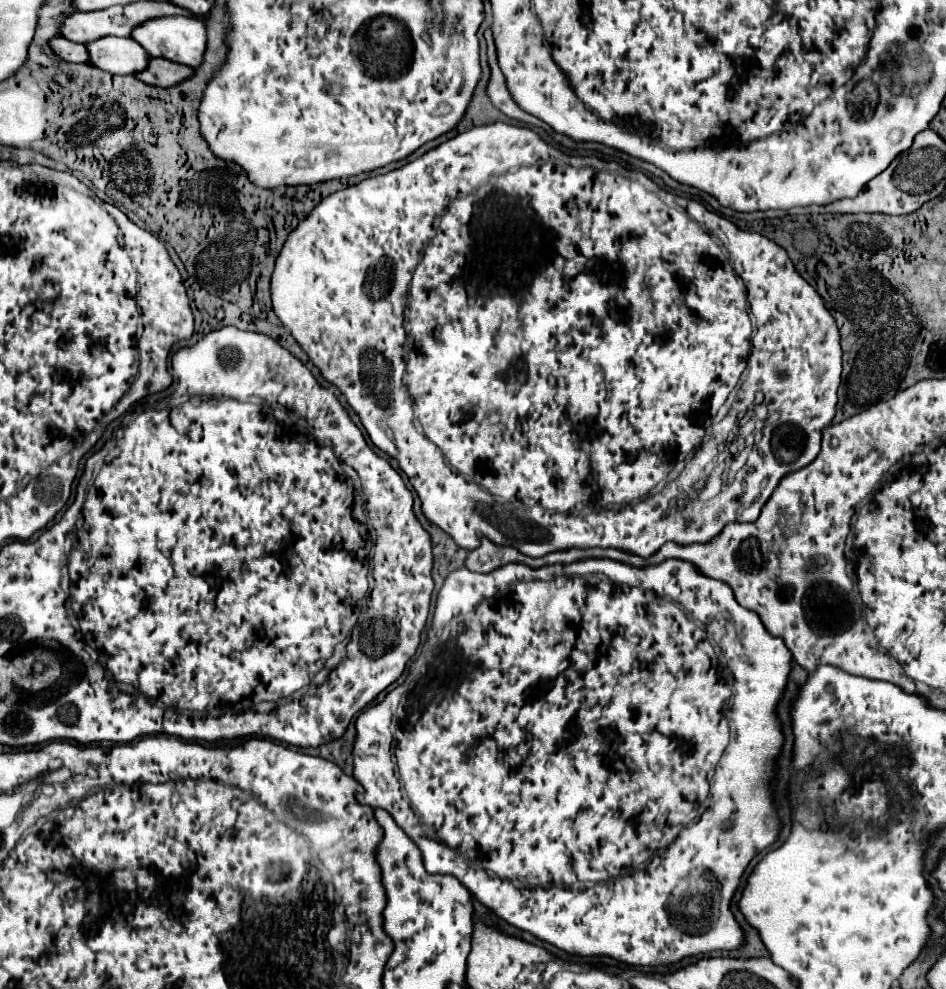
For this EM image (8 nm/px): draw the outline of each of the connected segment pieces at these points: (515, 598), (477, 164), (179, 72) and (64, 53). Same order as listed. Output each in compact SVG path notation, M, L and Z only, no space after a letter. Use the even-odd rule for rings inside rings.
M584 560L572 566L536 568L532 570L532 576L530 568L524 564L508 564L488 574L476 574L468 568L460 568L446 578L438 594L434 626L428 634L426 644L422 646L420 656L412 660L404 684L394 688L384 702L368 708L356 720L358 734L352 752L354 778L364 788L364 792L358 796L358 802L386 810L396 820L396 824L406 830L406 834L422 850L424 868L428 874L456 876L484 906L492 908L500 918L568 954L612 956L628 964L666 966L686 956L708 954L712 950L736 950L744 944L744 932L730 912L730 900L750 860L760 850L774 844L780 830L780 822L774 814L772 798L768 792L768 780L774 758L778 756L784 740L774 710L788 680L790 662L792 654L786 644L780 638L770 636L760 618L734 600L728 584L702 576L690 562L684 560L664 560L662 564L640 570L624 566L620 562ZM712 642L718 642L726 656L728 668L734 676L734 696L732 686L718 686L718 660ZM392 744L396 744L396 762L392 760L390 752ZM716 748L722 748L724 753L714 758ZM614 754L622 756L626 774L612 774L612 770L606 768L606 764L614 760ZM694 868L698 870L690 874L690 870ZM668 914L672 916L672 922L676 922L676 926L670 922Z
M494 122L480 128L470 128L398 170L366 178L356 186L348 186L326 196L324 202L320 202L288 234L276 258L270 280L270 298L280 324L294 336L322 376L330 384L338 386L338 390L346 396L346 402L360 416L372 444L390 458L398 460L410 484L422 498L422 512L426 518L440 526L458 546L466 550L478 548L480 534L494 544L512 546L532 558L542 558L546 554L570 548L616 548L648 558L666 542L676 542L680 546L706 544L714 540L730 522L756 520L780 478L792 472L792 468L808 466L818 456L822 438L820 430L828 428L836 414L836 390L840 386L842 372L838 326L816 290L796 272L788 254L772 240L736 228L730 220L706 210L696 200L686 200L658 188L638 170L628 170L624 166L620 168L616 164L594 168L590 164L600 164L600 160L596 156L566 156L562 150L546 144L536 132L522 126ZM702 210L706 210L706 230L702 228ZM746 292L750 310L756 318L752 354L752 324L746 306ZM746 358L750 366L746 386L754 384L764 394L768 410L780 414L774 426L768 426L766 440L760 440L760 454L756 449L749 454L749 457L756 457L756 467L751 468L752 472L738 471L735 482L724 486L723 491L711 500L693 500L684 510L678 510L676 506L667 510L667 502L662 502L666 496L661 499L660 493L650 494L656 486L666 482L668 474L672 480L683 471L686 456L700 448L706 436L704 424L710 424L712 420L714 423L720 422L728 414L736 398L734 388L746 368ZM784 386L786 406L780 406L778 410L778 392L784 390Z
M148 58L146 70L138 72L136 78L146 84L152 84L152 86L168 88L168 86L174 86L176 82L182 82L184 78L188 78L188 74L192 74L190 66L176 64L166 58Z
M56 36L48 42L48 46L58 58L62 58L66 62L88 62L88 54L84 50L84 44L76 44L76 42L70 42L66 38Z

